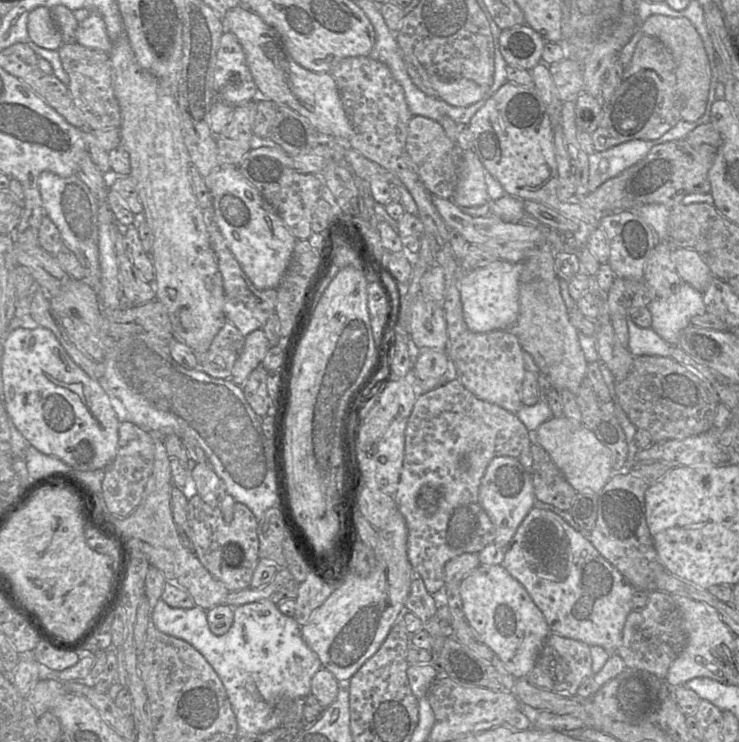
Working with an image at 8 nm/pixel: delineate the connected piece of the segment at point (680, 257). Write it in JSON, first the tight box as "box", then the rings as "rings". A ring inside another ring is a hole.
{"box":[671,247,714,292],"rings":[[[674,247],[671,257],[682,281],[703,292],[714,276],[700,255],[694,250]]]}

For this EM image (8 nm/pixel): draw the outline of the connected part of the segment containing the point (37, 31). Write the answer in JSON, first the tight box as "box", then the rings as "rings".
{"box":[28,5,79,50],"rings":[[[63,5],[51,9],[38,6],[28,16],[28,35],[37,46],[59,50],[64,43],[75,42],[79,21],[73,11]]]}

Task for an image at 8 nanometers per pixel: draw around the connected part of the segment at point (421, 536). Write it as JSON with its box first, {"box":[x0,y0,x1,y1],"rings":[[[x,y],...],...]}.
{"box":[393,379,534,594],"rings":[[[456,379],[446,384],[438,386],[422,395],[419,395],[414,409],[408,421],[406,429],[406,439],[412,440],[408,443],[406,453],[408,454],[408,463],[405,464],[401,470],[400,480],[396,492],[393,497],[397,504],[397,509],[403,516],[408,529],[408,558],[413,567],[416,577],[421,579],[425,585],[426,590],[430,594],[437,592],[444,592],[444,567],[450,560],[462,555],[476,553],[478,554],[485,547],[493,543],[494,540],[494,526],[490,517],[479,503],[479,488],[481,480],[485,474],[490,461],[499,456],[512,457],[518,460],[526,469],[530,470],[532,466],[531,446],[534,442],[534,432],[529,432],[526,426],[517,418],[515,413],[507,411],[497,405],[481,400],[468,391]]]}

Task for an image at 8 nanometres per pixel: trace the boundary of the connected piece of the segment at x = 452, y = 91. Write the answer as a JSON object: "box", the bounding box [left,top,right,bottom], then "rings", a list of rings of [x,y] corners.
{"box":[429,76,490,106],"rings":[[[429,76],[429,82],[437,92],[437,97],[451,106],[469,106],[482,100],[490,86],[479,85],[468,79],[442,79]]]}

